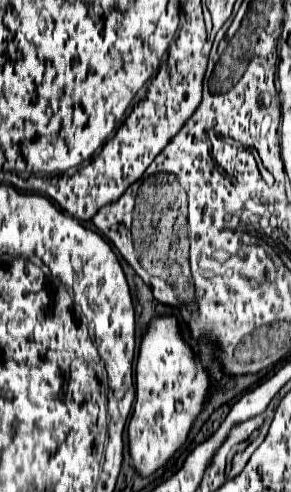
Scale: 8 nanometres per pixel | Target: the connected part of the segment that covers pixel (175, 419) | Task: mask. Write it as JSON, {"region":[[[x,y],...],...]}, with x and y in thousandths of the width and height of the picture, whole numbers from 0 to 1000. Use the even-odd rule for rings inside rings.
{"region":[[[536,644],[488,689],[464,752],[467,813],[440,860],[447,925],[481,965],[522,965],[639,896],[667,852],[715,815],[715,762],[625,693],[598,644]]]}

